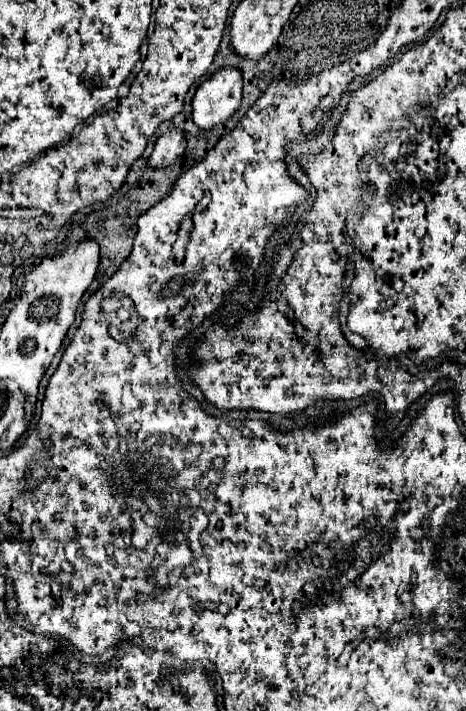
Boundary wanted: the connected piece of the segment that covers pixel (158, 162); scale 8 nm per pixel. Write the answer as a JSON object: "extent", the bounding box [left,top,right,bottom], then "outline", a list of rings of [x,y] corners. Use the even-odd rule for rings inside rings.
{"extent":[149,128,185,170],"outline":[[[177,128],[167,130],[155,142],[155,148],[149,156],[149,168],[155,168],[155,170],[169,168],[181,158],[183,152],[185,152],[185,134]]]}

